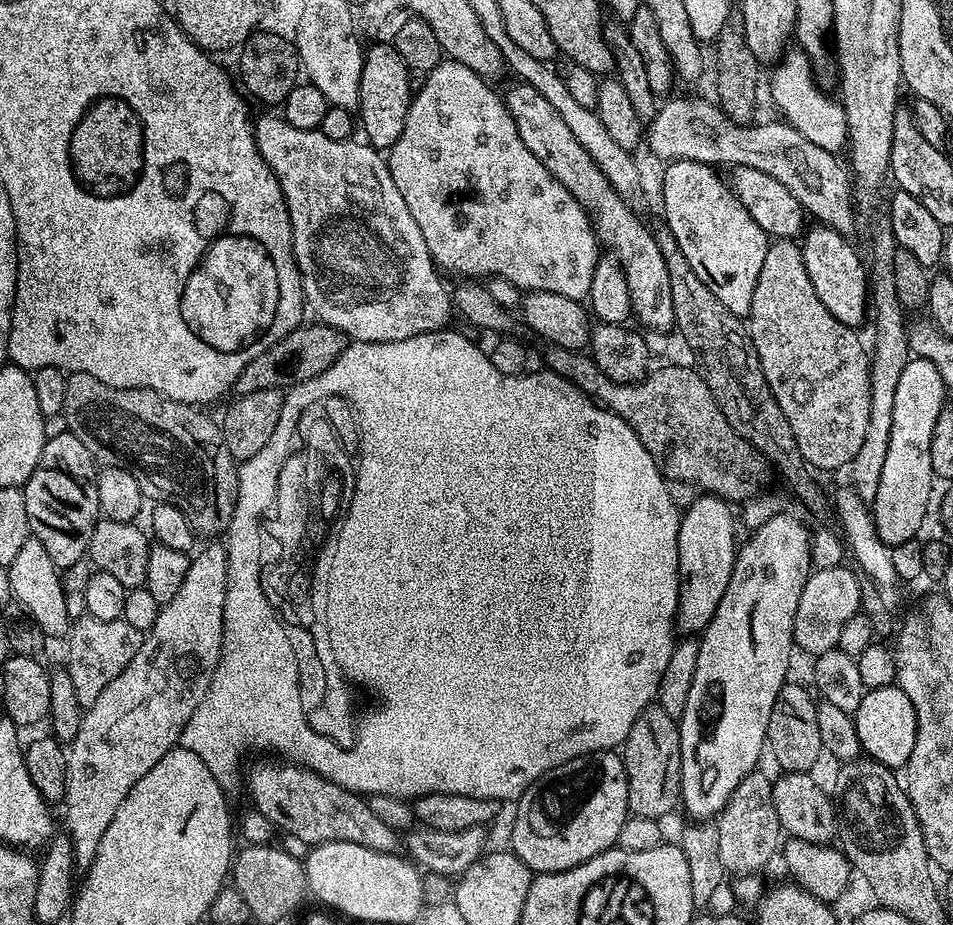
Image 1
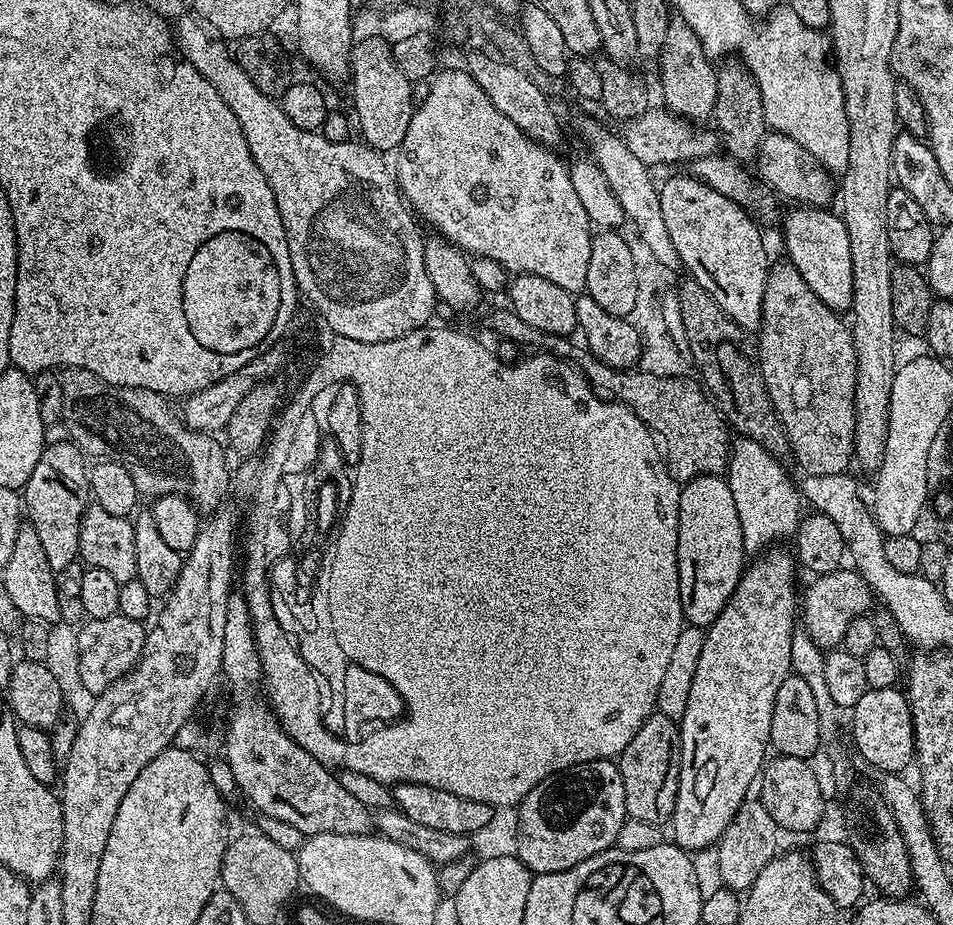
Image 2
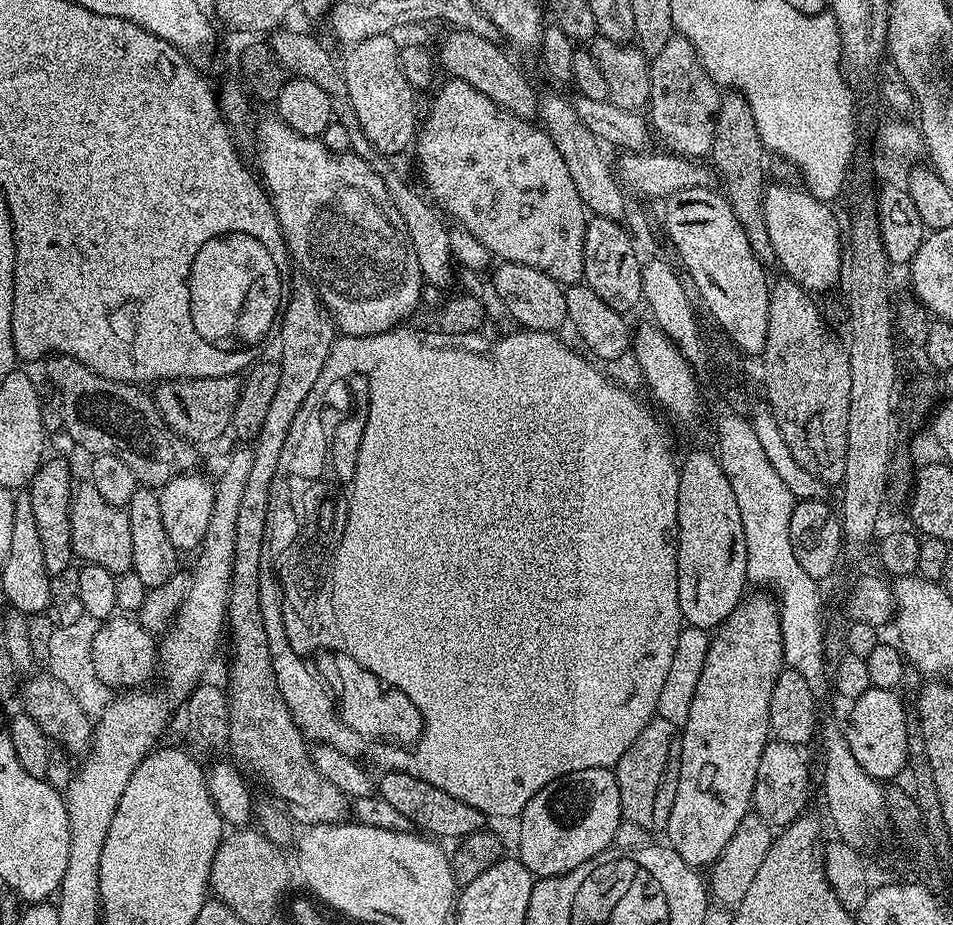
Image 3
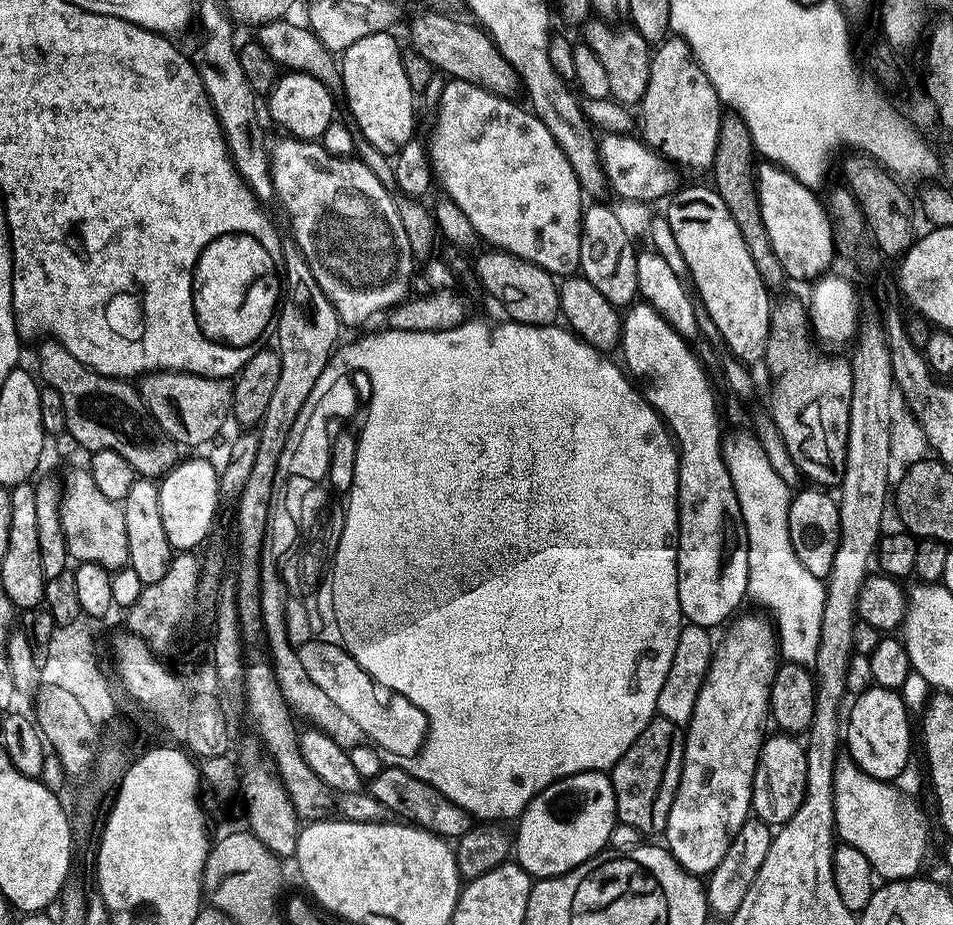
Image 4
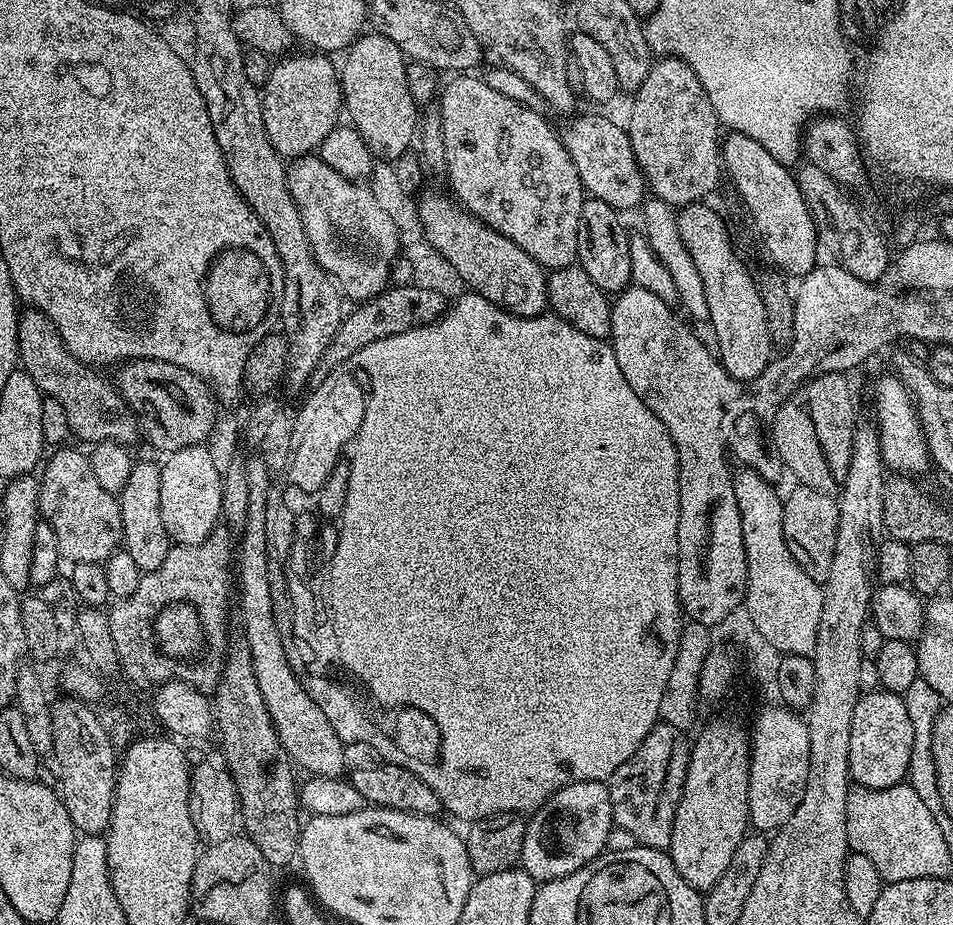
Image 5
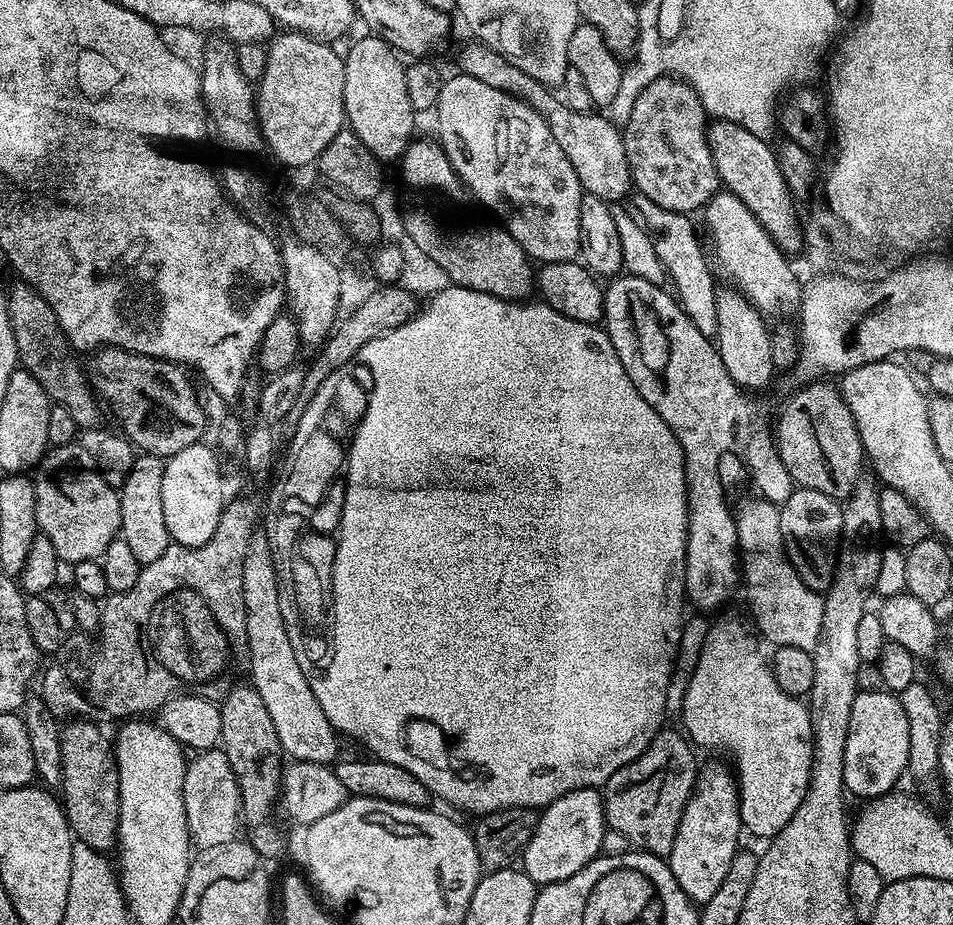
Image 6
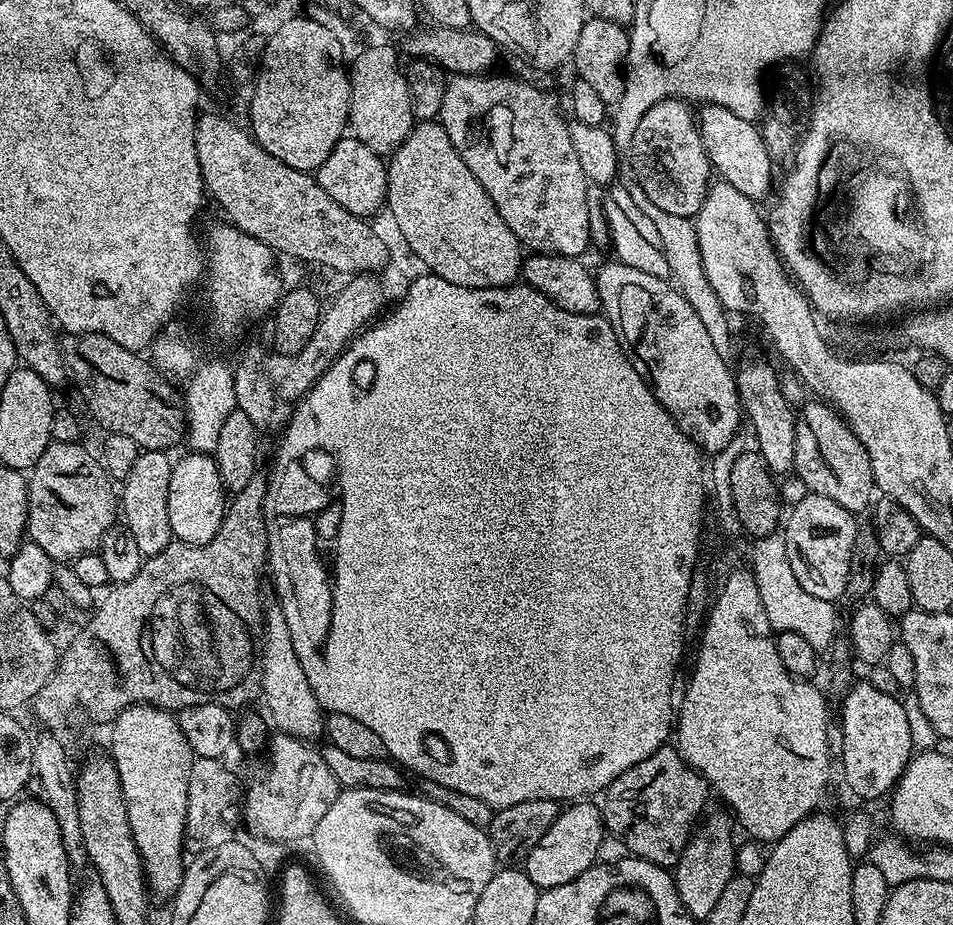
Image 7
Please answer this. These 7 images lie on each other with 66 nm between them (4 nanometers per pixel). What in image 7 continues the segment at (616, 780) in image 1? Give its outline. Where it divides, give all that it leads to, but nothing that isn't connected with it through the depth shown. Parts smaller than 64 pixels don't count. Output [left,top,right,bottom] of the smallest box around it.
[523,802,606,890]

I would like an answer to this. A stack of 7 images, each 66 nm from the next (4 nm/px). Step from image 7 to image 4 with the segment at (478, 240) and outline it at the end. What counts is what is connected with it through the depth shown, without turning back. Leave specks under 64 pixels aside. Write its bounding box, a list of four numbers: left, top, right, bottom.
[476,250,560,324]

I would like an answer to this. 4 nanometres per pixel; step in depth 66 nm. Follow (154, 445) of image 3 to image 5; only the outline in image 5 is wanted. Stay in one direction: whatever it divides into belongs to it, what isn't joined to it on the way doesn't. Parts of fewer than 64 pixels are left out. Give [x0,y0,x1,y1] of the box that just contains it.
[18,310,142,446]

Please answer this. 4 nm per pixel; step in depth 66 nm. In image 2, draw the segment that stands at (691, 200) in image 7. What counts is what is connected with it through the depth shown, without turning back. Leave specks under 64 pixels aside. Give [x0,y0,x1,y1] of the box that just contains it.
[658,18,716,122]

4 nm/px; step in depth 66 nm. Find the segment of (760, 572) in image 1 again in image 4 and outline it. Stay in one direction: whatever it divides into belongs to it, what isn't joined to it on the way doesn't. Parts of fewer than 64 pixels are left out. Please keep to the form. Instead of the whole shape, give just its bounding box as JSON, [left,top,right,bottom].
[662,616,778,878]

